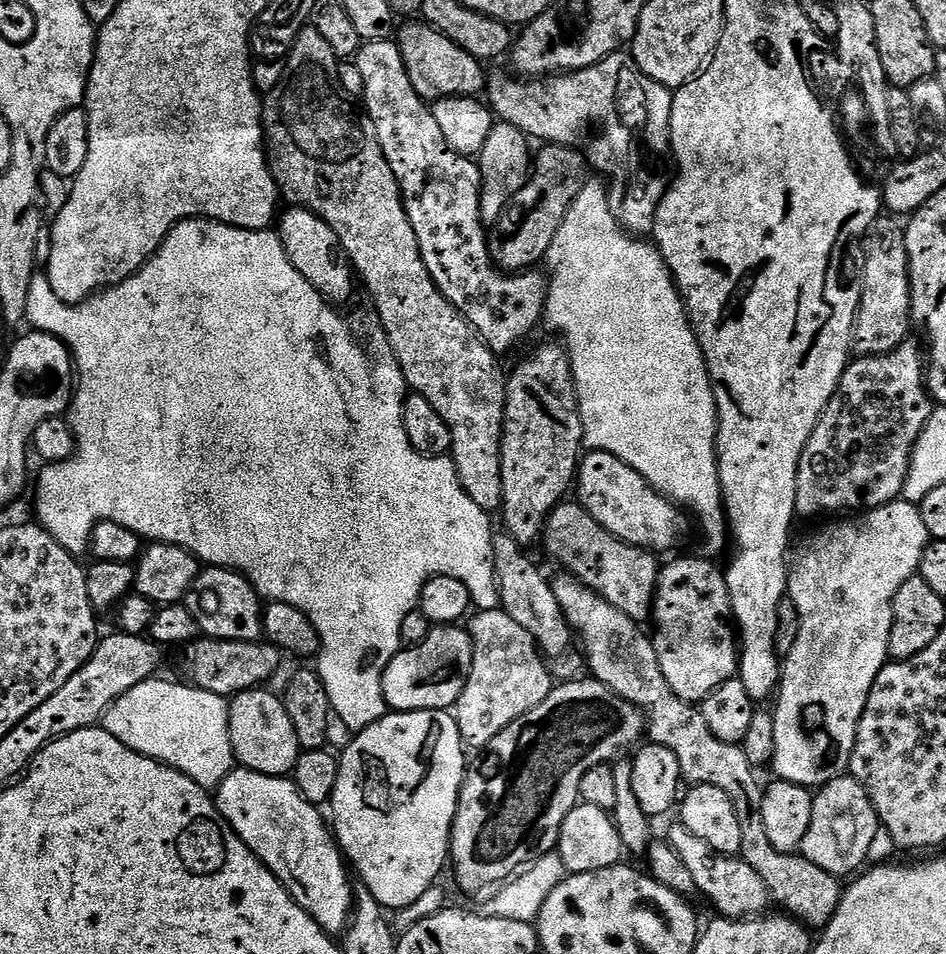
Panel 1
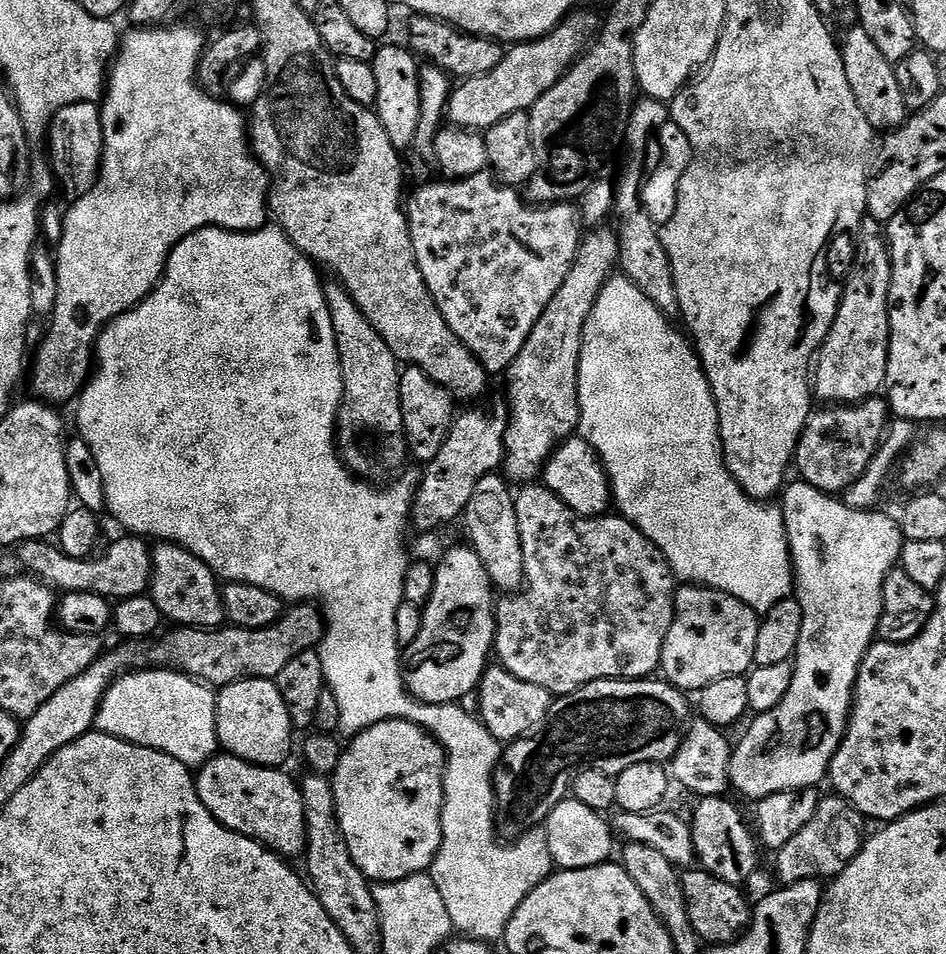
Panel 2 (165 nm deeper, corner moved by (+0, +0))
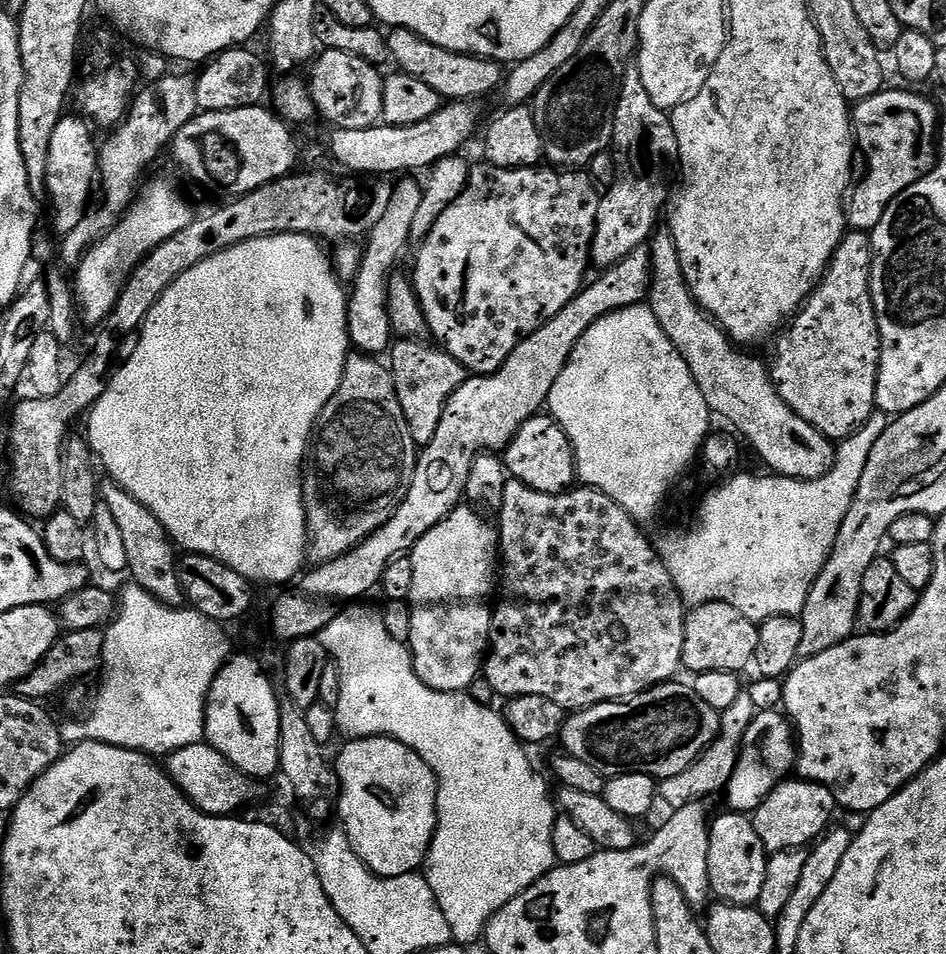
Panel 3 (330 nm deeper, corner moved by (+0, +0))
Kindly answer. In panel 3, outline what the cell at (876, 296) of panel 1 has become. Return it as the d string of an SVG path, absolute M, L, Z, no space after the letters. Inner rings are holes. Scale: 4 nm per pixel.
M848 230L844 241L832 255L832 262L812 289L811 296L804 301L804 307L792 317L786 330L775 337L776 349L770 359L770 375L776 393L798 414L806 418L833 442L850 438L877 411L876 387L880 369L880 331L874 314L874 302L870 294L872 277L872 238L867 232Z

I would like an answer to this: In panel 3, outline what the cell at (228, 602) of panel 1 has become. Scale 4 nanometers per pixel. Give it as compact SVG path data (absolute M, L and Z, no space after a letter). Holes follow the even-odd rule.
M106 480L101 483L99 497L101 503L109 507L110 514L113 515L114 522L121 531L122 543L125 544L127 573L131 581L140 586L142 590L148 591L161 604L166 604L171 608L181 607L185 599L176 573L178 552L170 543L170 537L162 526L162 522L158 522L158 518L154 518L150 510L146 510L131 494L112 481Z

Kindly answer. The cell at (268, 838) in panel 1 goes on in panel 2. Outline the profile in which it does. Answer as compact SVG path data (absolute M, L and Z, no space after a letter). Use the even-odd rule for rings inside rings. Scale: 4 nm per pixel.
M227 754L213 755L206 763L199 765L195 773L198 798L214 814L218 822L222 822L224 828L232 828L238 834L249 836L257 840L272 852L285 858L303 857L306 844L306 810L302 806L302 794L299 783L284 773L280 768L263 768L257 764L246 762L237 756Z

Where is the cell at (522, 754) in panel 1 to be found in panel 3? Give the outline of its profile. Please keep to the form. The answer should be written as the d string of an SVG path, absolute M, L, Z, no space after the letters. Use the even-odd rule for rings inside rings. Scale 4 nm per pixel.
M669 682L657 688L646 690L627 700L611 700L589 708L573 711L564 721L564 728L558 737L564 743L563 751L574 758L582 758L594 766L605 778L621 776L624 772L641 772L652 776L658 782L682 774L709 748L712 739L720 732L720 713L714 711L687 683Z

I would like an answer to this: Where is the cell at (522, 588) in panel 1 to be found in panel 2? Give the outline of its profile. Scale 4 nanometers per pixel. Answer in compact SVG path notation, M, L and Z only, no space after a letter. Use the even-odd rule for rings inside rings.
M493 474L482 478L474 486L474 495L466 502L462 517L467 543L482 558L482 566L496 590L519 590L524 586L524 563L522 562L522 534L518 534L516 498L509 481L503 475Z

